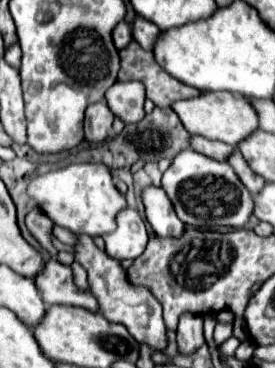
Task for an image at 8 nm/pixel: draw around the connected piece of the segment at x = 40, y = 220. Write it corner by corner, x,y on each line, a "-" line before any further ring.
36,207
32,209
28,215
26,215
26,227
28,231
32,233
32,237
42,245
44,251
50,253
50,257
56,257
56,249
52,245
52,239
50,239
50,233
52,233
52,221

